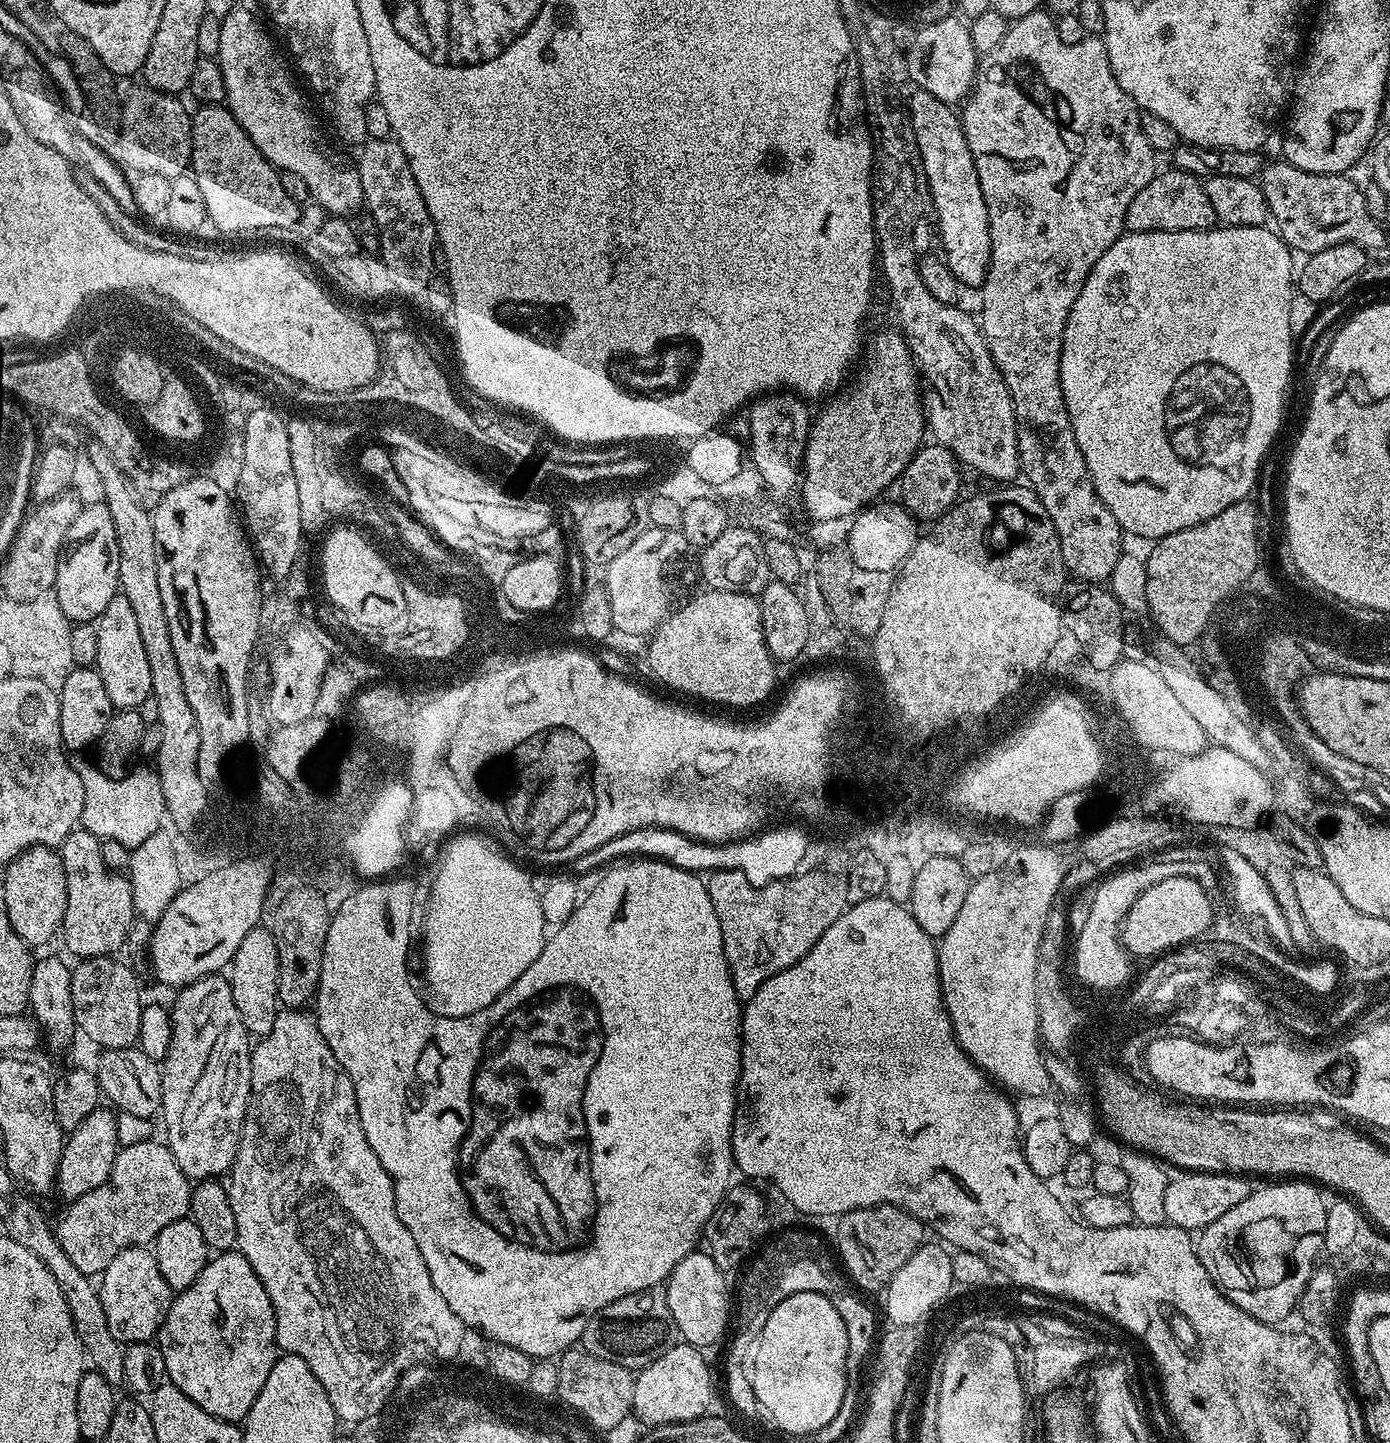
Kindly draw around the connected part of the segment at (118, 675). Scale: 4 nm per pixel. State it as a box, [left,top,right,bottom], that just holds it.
[95,594,152,710]

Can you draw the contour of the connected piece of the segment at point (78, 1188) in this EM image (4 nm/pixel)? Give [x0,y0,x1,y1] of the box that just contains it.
[55,1106,119,1202]

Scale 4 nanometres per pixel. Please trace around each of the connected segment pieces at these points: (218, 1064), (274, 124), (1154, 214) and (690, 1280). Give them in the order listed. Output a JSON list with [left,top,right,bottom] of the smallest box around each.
[[159,975,252,1182],[216,6,364,217],[1124,171,1217,232],[666,1250,730,1350]]

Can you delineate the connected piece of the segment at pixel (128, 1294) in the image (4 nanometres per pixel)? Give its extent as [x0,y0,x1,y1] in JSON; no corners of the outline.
[98,1246,174,1346]

